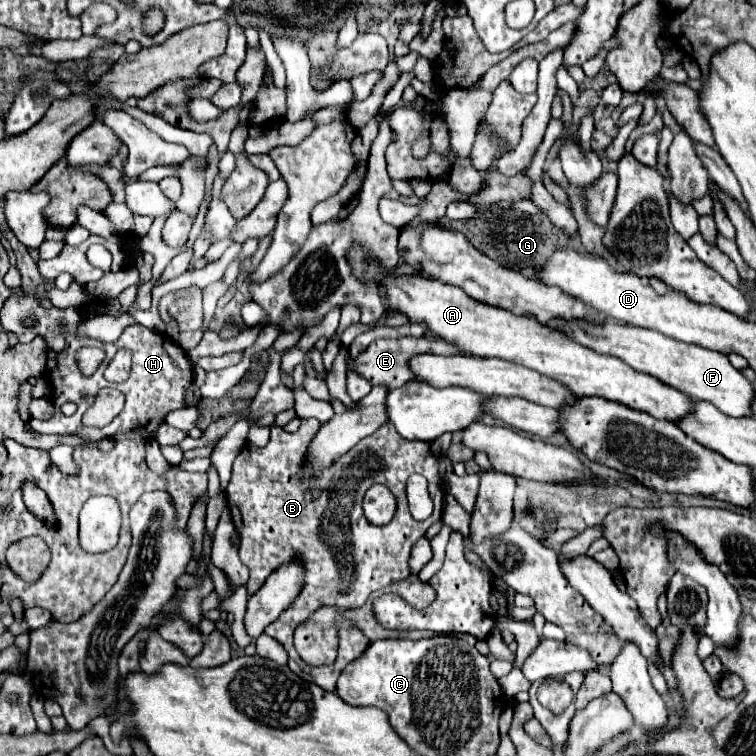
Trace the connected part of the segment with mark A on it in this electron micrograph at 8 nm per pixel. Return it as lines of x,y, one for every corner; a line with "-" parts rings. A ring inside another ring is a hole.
385,274
379,290
387,294
395,312
405,314
411,322
427,324
429,332
443,338
445,342
457,344
471,356
501,358
527,366
559,380
561,384
567,384
567,388
571,388
581,398
599,396
619,402
627,408
647,412
659,420
669,420
677,424
693,412
691,396
663,384
655,376
637,372
619,358
597,354
595,350
581,346
567,334
557,332
549,326
541,326
531,316
515,316
511,312
503,312
503,308
479,304
477,300
471,300
461,288
447,286
439,280
425,280
421,276
393,278
391,274

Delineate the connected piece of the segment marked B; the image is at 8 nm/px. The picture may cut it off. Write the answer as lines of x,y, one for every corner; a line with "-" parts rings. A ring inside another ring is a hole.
305,418
301,420
301,428
293,434
279,426
271,426
271,440
263,448
245,442
233,462
227,500
239,534
239,556
251,570
247,584
249,596
259,590
259,584
263,584
269,574
275,572
275,568
291,562
293,558
303,558
305,574
301,592
293,604
267,626
267,636
283,644
289,654
289,668
299,678
333,692
337,672
349,662
357,660
369,646
369,640
357,628
347,626
347,620
343,620
343,624
339,624
339,654
331,664
333,668
307,668
293,646
295,628
307,622
307,618
323,606
335,606
339,610
359,608
375,590
407,578
407,562
413,542
417,542
443,514
445,480
439,474
439,458
429,452
431,444
403,440
391,422
337,458
331,468
323,472
311,472
311,468
305,468
305,460
309,444
319,426
319,420
-
413,472
419,472
427,478
429,494
435,504
433,514
425,522
413,520
405,498
405,482
-
373,484
387,486
397,500
395,516
383,526
373,526
363,516
361,508
363,494
-
341,516
349,516
347,526
341,524

